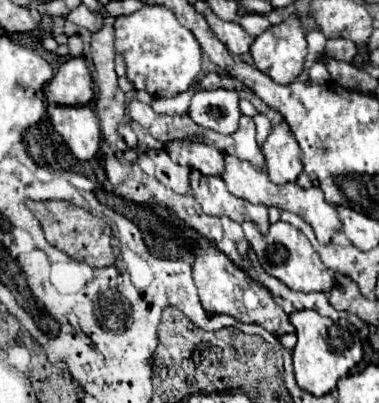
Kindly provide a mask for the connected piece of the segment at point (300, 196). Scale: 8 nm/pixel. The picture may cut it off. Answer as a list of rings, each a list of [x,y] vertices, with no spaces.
[[[225,155],[227,157],[227,177],[223,177],[223,181],[227,183],[227,189],[235,195],[235,197],[241,197],[249,203],[255,203],[255,205],[265,205],[265,207],[279,207],[283,211],[291,211],[295,215],[299,215],[301,219],[305,219],[319,243],[331,243],[333,235],[337,231],[341,231],[341,221],[339,221],[339,215],[337,215],[337,209],[335,205],[327,203],[325,197],[323,197],[323,191],[319,187],[311,187],[311,189],[303,189],[299,187],[297,183],[285,183],[285,185],[275,185],[269,181],[267,173],[261,171],[261,169],[255,169],[251,163],[247,161],[241,161],[237,157],[231,157],[231,155]]]

